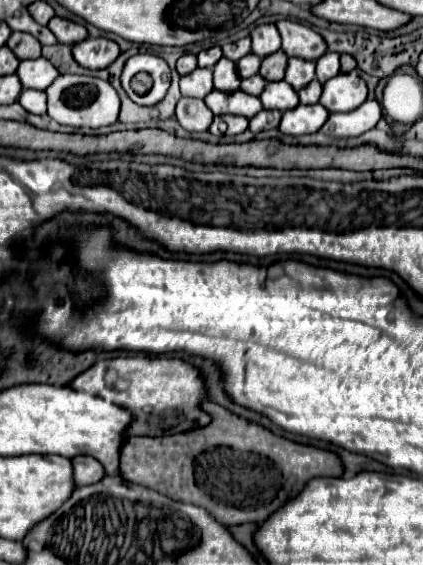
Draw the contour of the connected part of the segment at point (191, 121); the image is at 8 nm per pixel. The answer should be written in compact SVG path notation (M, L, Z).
M189 97L179 99L175 117L177 117L179 125L191 133L193 131L207 131L213 121L213 113L205 105L205 101L203 99L189 99Z

